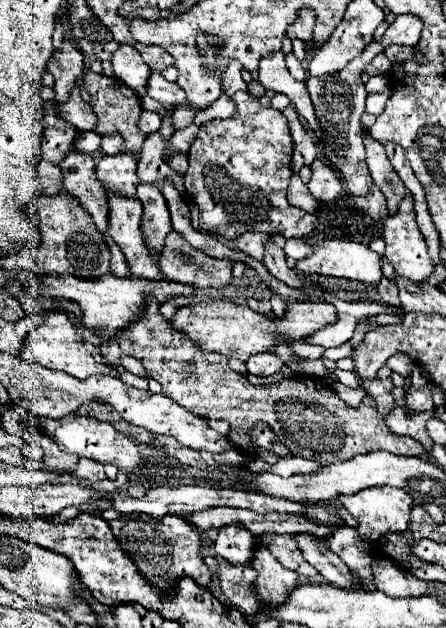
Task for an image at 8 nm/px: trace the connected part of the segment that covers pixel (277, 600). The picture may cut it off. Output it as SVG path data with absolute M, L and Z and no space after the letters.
M261 537L255 539L255 559L251 559L251 567L257 571L257 591L267 605L277 607L287 599L287 593L297 587L297 575L271 555Z

